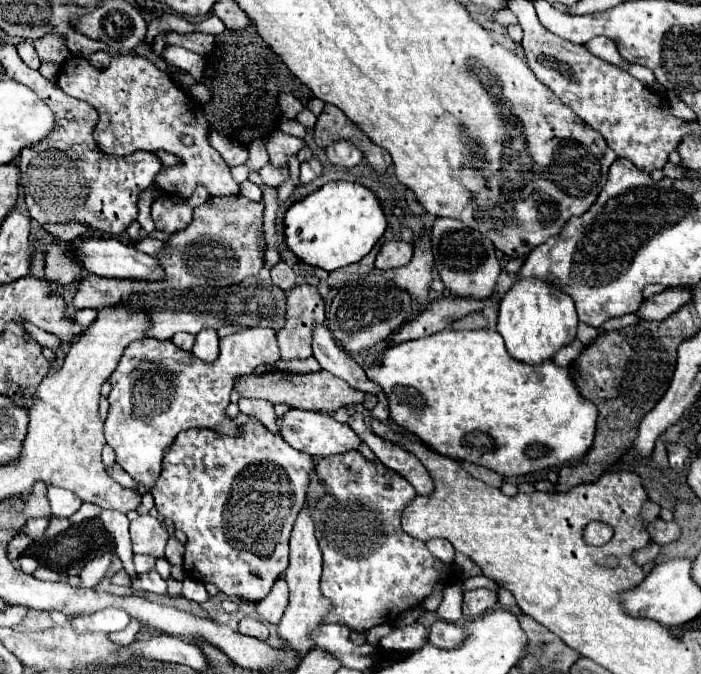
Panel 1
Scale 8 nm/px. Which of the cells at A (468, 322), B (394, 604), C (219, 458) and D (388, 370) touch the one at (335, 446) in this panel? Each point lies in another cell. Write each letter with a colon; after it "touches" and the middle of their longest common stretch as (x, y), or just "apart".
A: apart
B: touches (337, 454)
C: touches (295, 448)
D: apart

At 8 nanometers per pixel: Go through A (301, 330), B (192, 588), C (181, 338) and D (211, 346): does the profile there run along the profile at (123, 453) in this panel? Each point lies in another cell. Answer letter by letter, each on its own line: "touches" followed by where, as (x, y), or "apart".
A: touches (277, 345)
B: apart
C: touches (179, 346)
D: touches (204, 360)

